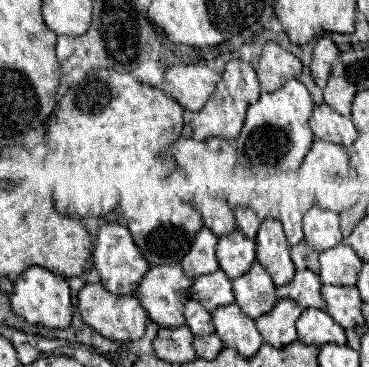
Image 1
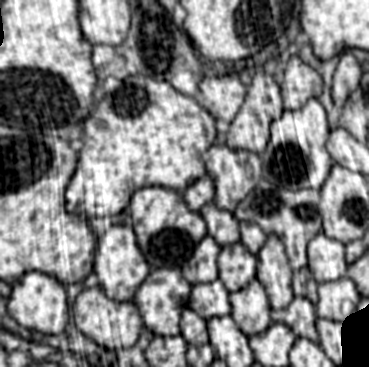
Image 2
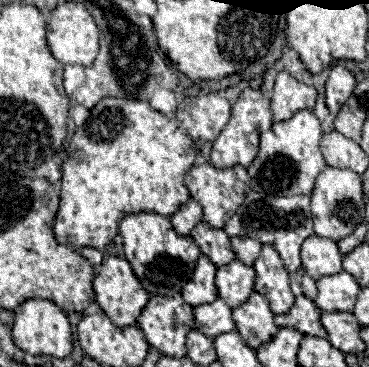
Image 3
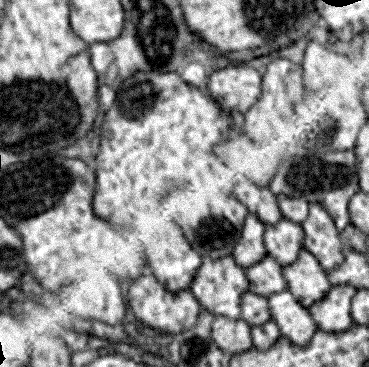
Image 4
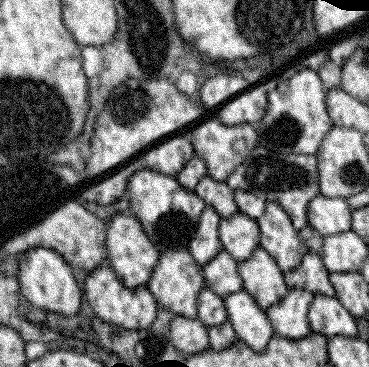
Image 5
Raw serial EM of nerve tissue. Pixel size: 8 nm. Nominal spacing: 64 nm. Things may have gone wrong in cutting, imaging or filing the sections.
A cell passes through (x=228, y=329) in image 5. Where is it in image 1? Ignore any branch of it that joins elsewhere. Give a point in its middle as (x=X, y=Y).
(x=209, y=348)

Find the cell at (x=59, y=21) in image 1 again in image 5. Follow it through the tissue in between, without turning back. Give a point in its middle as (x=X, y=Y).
(x=89, y=13)

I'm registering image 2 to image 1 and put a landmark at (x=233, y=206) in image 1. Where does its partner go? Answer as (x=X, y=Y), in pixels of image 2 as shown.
(x=237, y=220)

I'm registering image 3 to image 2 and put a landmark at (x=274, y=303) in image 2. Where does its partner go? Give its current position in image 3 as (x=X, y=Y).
(x=275, y=309)

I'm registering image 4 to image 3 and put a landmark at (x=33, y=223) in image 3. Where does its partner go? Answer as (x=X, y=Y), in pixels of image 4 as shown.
(x=68, y=203)

